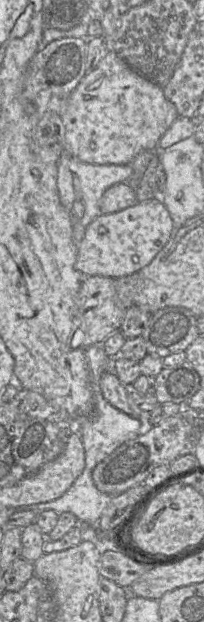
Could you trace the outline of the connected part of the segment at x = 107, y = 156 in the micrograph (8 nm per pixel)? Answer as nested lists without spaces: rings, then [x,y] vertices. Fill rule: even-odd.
[[[109,50],[98,66],[87,72],[67,100],[63,114],[64,151],[85,163],[128,165],[141,151],[157,149],[160,138],[178,117],[175,105],[165,97],[162,87],[141,76]]]

